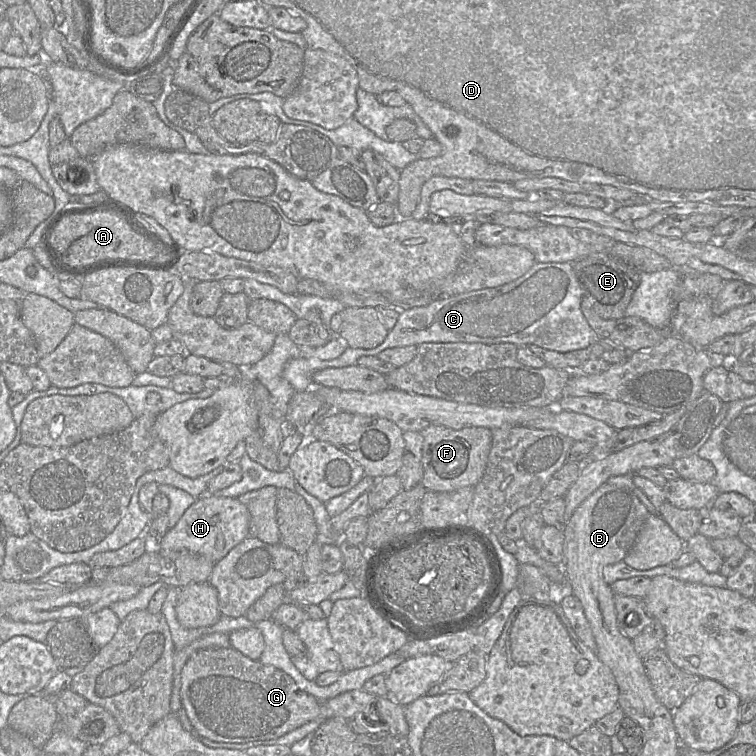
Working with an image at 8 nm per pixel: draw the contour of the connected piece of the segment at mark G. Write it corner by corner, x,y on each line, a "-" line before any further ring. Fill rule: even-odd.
232,647
204,648
194,651
188,657
181,671
180,697
182,707
195,729
195,734
216,742
244,744
276,739
316,719
349,720
358,712
363,712
369,722
385,726
397,742
406,743
409,734
404,706
388,696
380,697
361,689
342,693
327,701
319,701
314,696
302,691
295,681
282,670
264,665
259,660
252,660

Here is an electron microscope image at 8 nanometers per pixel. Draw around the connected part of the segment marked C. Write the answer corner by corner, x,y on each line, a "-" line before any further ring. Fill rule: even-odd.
536,262
523,276
493,288
484,288
434,299
425,306
401,310
395,326
388,331
385,340
375,348
361,349
347,347
342,355
333,360
317,358
296,358
290,360
283,371
284,378
296,392
313,387
312,376
326,368
341,368
356,365
363,356
377,356
380,352
394,347
404,347
422,343
512,343
518,347
534,344
557,352
570,352
587,348
595,341
595,333
581,311
583,291
570,262

